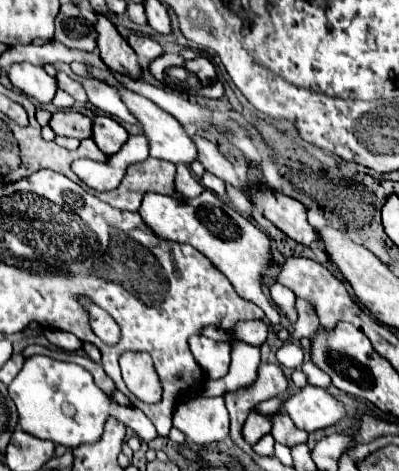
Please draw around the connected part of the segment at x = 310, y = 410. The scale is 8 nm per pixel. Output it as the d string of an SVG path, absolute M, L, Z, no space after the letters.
M305 386L297 394L285 398L281 408L291 416L293 424L305 432L331 426L345 416L343 404L315 386Z

